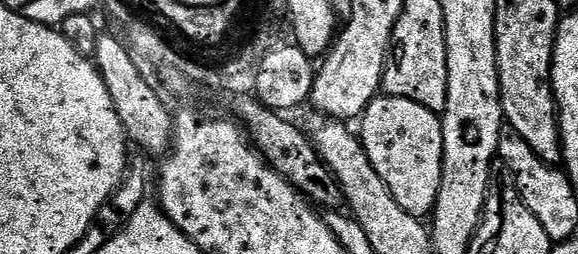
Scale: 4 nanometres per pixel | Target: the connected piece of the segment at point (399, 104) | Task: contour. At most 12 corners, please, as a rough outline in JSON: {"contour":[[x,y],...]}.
{"contour":[[380,94],[361,117],[373,170],[397,206],[430,217],[443,121]]}

